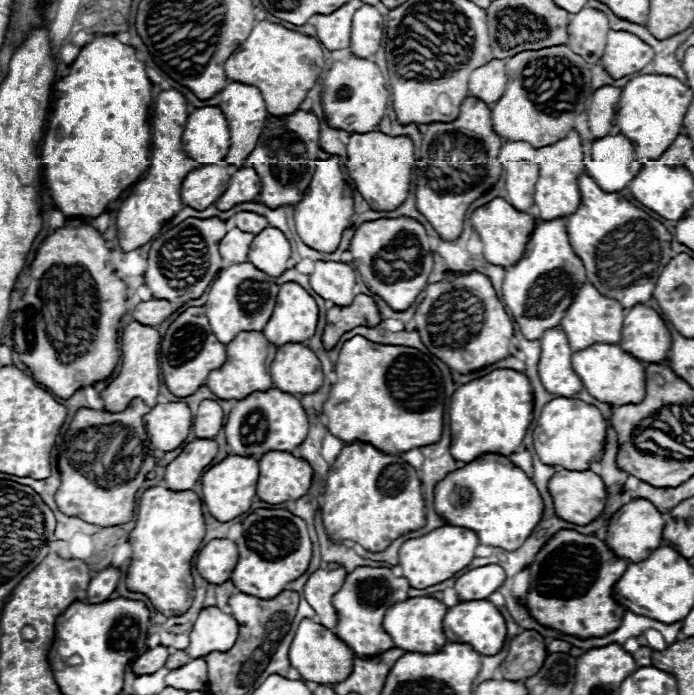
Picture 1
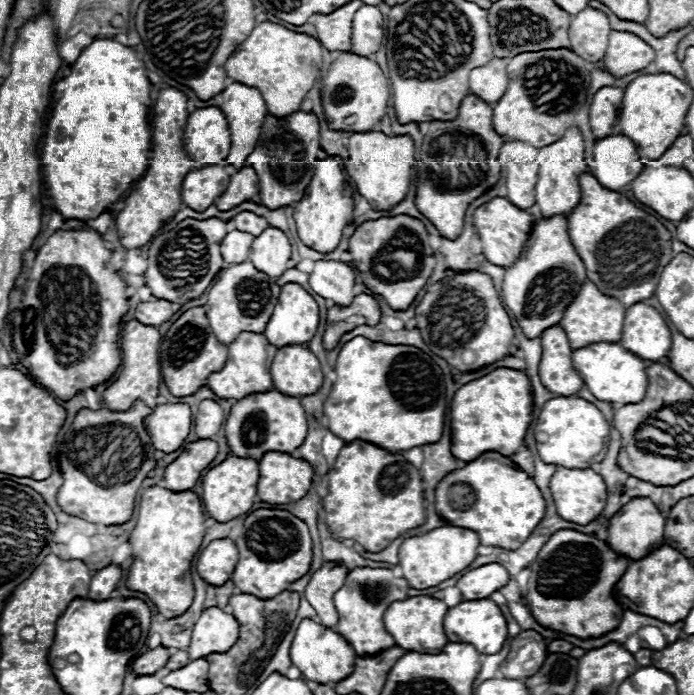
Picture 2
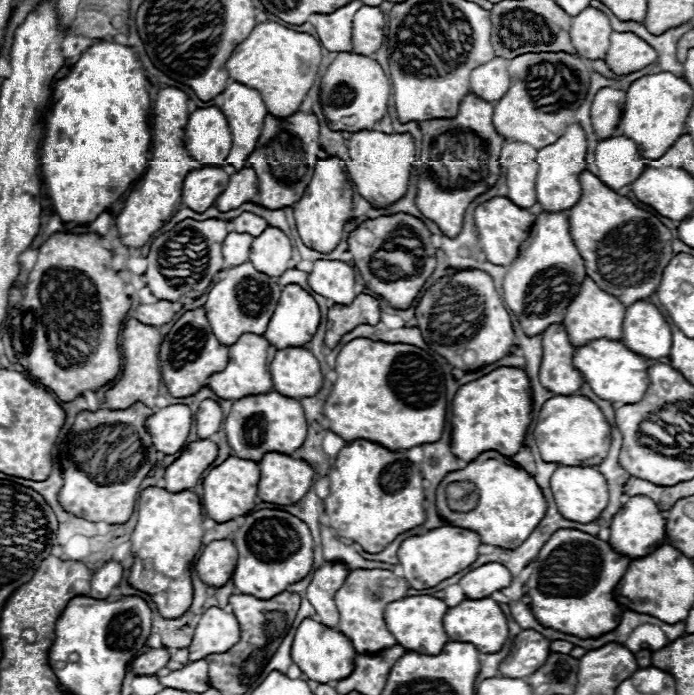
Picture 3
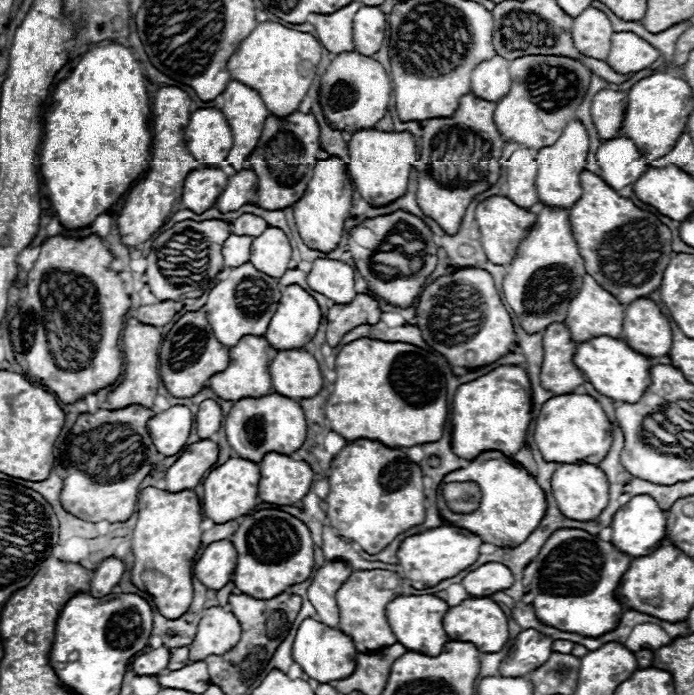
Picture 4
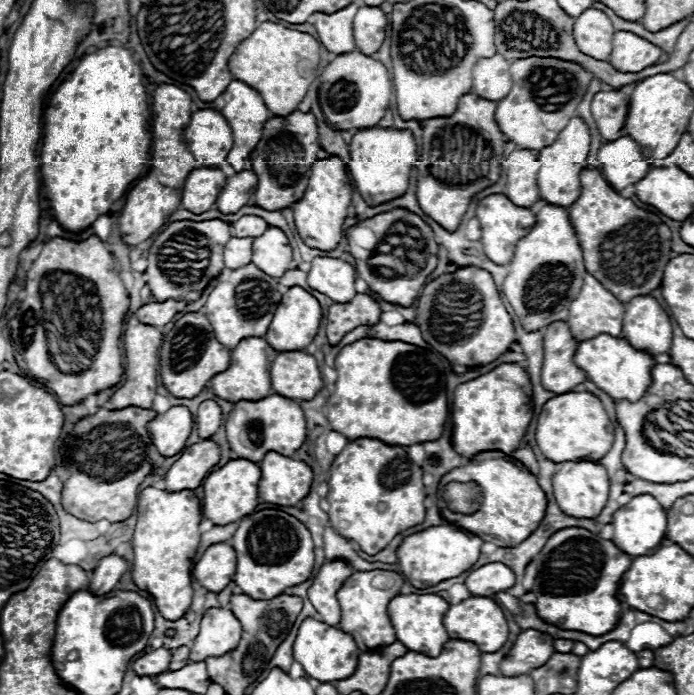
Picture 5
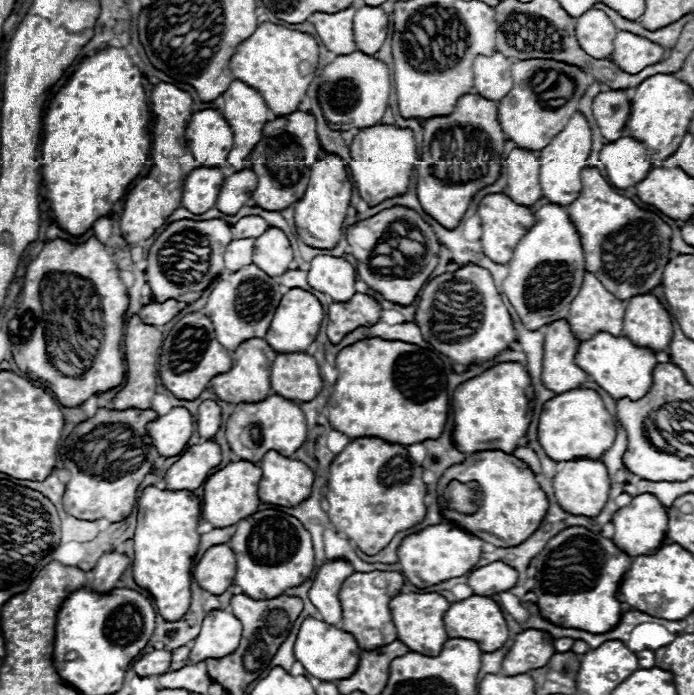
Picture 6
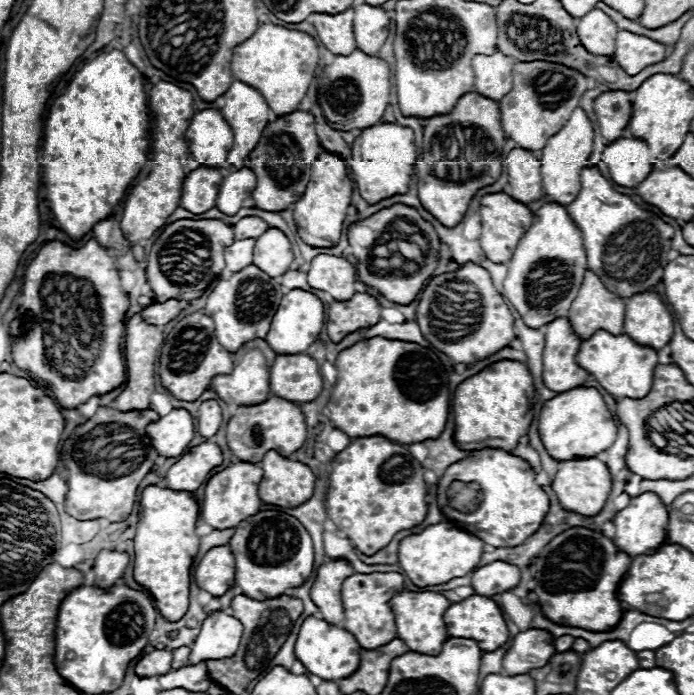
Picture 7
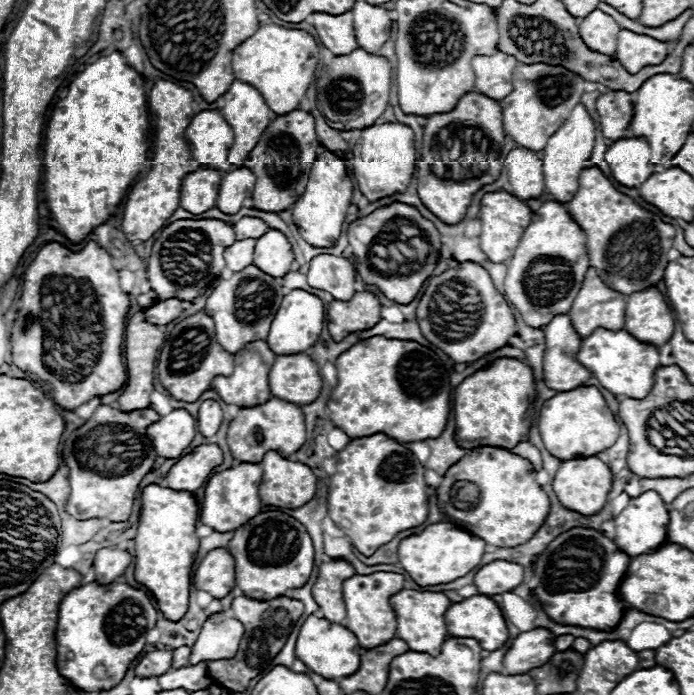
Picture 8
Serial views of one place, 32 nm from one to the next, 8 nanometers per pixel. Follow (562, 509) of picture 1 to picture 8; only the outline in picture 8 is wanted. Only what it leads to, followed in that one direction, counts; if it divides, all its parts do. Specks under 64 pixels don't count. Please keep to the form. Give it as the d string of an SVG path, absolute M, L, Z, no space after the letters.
M588 456L588 458L564 460L554 476L552 486L558 500L568 510L578 510L580 514L596 514L606 504L606 498L612 490L612 482L614 482L612 468L606 462L602 462L598 456Z

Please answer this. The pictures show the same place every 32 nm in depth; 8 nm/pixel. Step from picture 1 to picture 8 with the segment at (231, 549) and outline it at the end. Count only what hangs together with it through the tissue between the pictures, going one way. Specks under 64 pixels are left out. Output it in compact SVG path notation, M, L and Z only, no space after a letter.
M226 548L210 550L194 572L194 586L212 594L214 598L224 598L234 588L234 558Z

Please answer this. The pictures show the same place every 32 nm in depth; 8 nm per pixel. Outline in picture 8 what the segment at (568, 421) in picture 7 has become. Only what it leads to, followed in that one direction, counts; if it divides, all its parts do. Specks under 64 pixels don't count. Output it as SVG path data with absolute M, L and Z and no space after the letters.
M578 386L568 392L558 392L544 402L538 418L542 442L556 458L576 458L578 454L600 454L610 448L616 438L620 424L608 408L604 396L596 386Z

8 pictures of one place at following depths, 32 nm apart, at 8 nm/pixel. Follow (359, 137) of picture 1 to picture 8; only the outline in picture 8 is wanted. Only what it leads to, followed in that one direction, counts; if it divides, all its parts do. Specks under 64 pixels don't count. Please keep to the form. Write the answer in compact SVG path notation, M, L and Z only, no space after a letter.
M386 122L374 124L362 130L358 144L352 150L352 162L349 166L358 188L370 202L376 202L392 192L404 192L412 180L416 168L416 150L414 150L414 132L406 124Z

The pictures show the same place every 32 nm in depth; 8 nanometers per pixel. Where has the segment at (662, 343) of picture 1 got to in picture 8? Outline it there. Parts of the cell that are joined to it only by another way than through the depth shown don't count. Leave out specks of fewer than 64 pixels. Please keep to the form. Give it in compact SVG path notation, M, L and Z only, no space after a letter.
M650 286L628 296L624 330L630 330L634 338L642 338L642 342L654 342L658 348L670 340L674 314L660 290Z

